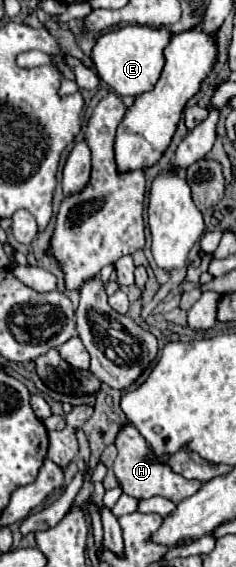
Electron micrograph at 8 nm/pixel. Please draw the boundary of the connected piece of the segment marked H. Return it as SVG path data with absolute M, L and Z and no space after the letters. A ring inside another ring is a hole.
M129 423L115 439L115 445L117 445L117 459L115 459L115 465L113 465L113 471L119 479L119 487L135 497L135 499L149 499L149 497L165 497L165 499L185 499L185 497L191 497L195 491L199 491L199 487L203 485L201 481L195 481L195 479L185 479L181 477L179 473L175 473L169 465L169 455L167 453L161 453L161 455L155 455L153 449L147 445L147 441L141 437L141 433Z

